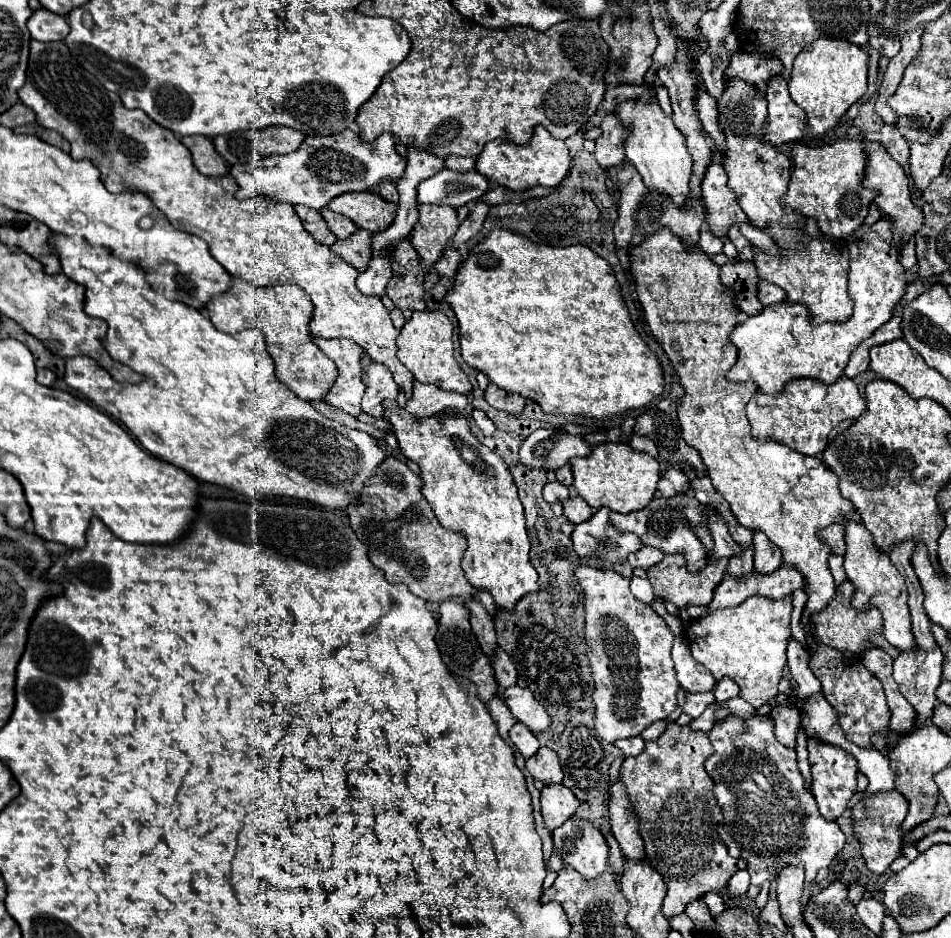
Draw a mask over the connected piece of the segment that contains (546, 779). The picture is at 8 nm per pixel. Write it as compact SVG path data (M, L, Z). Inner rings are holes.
M540 747L536 755L532 755L530 759L526 759L526 769L530 771L530 775L542 783L562 783L562 769L560 769L560 761L558 755L548 749L548 747Z

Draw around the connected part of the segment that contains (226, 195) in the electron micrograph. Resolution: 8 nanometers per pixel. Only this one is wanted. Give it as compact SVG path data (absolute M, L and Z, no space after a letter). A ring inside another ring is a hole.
M40 41L30 43L30 63L26 71L26 83L22 89L18 89L18 97L26 107L30 107L36 113L38 123L42 127L58 131L70 143L72 147L70 155L74 159L90 159L100 169L100 179L110 193L122 193L122 191L144 193L176 229L204 239L210 247L212 257L232 277L240 277L254 287L272 287L286 283L302 287L314 303L310 333L314 337L324 339L340 339L340 337L354 339L364 349L364 353L370 355L372 361L386 365L392 371L398 387L406 393L406 397L408 399L412 397L414 375L396 357L396 337L400 331L392 325L388 309L382 305L380 297L368 297L358 291L354 283L358 277L356 269L352 269L352 265L334 255L326 245L312 239L312 235L304 229L300 217L296 217L292 205L268 201L268 197L252 197L246 201L234 199L238 185L236 181L232 181L230 175L214 179L204 177L200 171L196 171L196 167L192 165L192 157L188 155L188 149L170 129L160 127L140 109L124 109L120 97L116 97L116 93L108 93L108 89L104 89L102 83L76 61L76 57L62 41L52 45L44 45Z

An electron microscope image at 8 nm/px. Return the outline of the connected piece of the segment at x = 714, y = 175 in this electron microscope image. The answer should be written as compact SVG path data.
M714 161L702 181L702 197L706 201L706 225L716 237L726 237L734 223L748 223L748 217L738 205L738 195L728 187L724 167Z

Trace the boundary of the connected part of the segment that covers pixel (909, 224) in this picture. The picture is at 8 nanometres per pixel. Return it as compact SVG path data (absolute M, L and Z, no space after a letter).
M866 141L866 155L868 155L868 171L864 177L864 187L876 189L882 195L876 197L876 205L882 209L882 213L894 217L894 243L898 247L906 245L912 235L916 235L924 227L924 215L922 209L916 207L910 199L910 179L904 175L902 167L886 153L886 149L880 143L870 143Z

